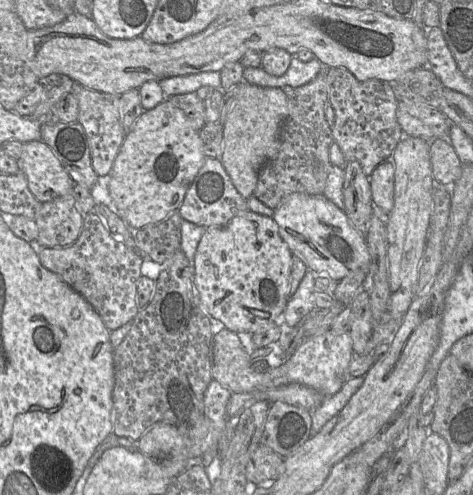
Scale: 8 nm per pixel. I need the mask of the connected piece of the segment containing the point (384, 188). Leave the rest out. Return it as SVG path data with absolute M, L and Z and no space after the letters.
M391 161L380 163L369 176L372 203L387 215L394 205L395 167Z

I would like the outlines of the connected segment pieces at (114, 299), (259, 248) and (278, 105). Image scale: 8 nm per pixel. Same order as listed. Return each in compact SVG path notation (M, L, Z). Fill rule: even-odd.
M94 209L83 217L81 232L72 245L64 248L39 247L38 256L46 269L58 275L94 308L109 331L132 322L137 315L137 283L143 255L137 249L116 241Z
M247 210L234 216L225 226L205 228L195 251L193 273L194 288L201 309L235 333L254 334L267 330L283 313L289 298L292 256L272 217Z
M240 82L240 92L223 125L219 160L238 193L246 200L254 193L260 170L278 152L280 130L287 114L288 99L281 88Z

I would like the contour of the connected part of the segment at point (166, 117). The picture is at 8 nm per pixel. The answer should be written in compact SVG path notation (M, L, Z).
M167 97L156 107L144 110L126 134L108 173L109 193L117 209L117 215L129 228L138 230L163 220L170 212L177 211L189 185L203 165L205 157L199 131L192 127L184 112Z

